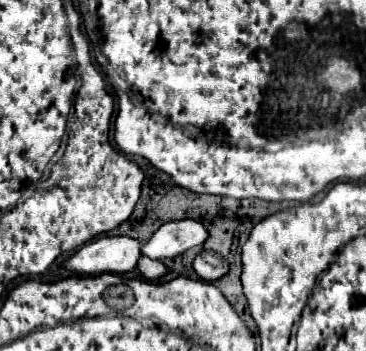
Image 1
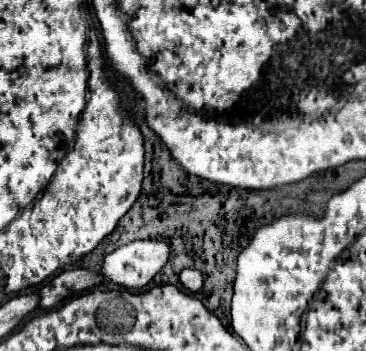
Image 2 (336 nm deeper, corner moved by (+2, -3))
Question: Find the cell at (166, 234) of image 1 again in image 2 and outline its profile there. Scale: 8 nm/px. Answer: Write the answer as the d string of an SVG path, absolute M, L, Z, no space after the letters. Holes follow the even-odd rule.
M132 241L104 257L100 277L104 283L120 285L128 291L146 287L166 265L170 247L164 241Z

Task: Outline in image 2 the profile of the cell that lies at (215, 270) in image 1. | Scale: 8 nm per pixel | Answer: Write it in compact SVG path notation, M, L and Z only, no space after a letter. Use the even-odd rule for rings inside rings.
M184 269L184 271L180 273L180 283L182 283L188 291L196 293L196 291L200 291L200 287L202 287L202 275L200 275L200 271L196 271L196 269Z

